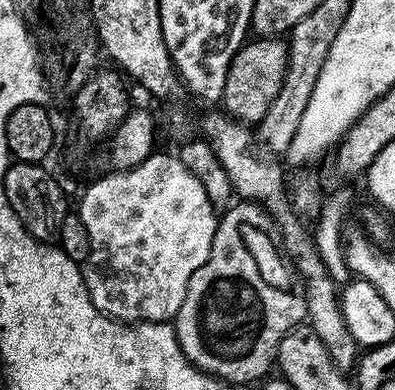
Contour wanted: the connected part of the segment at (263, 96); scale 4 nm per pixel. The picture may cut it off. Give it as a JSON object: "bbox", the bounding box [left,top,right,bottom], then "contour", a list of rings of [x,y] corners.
{"bbox":[220,35,288,125],"contour":[[[266,35],[252,40],[245,42],[231,61],[220,100],[227,116],[247,125],[259,124],[263,115],[266,115],[270,103],[281,90],[282,79],[285,78],[288,66],[288,45],[283,38]]]}

